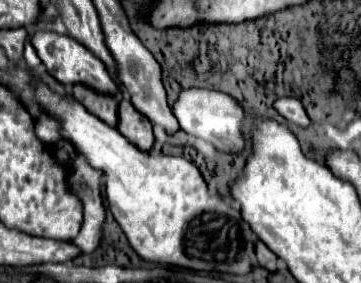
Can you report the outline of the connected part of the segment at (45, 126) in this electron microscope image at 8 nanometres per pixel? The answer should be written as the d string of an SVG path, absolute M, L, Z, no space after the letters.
M47 114L39 116L39 120L35 122L35 134L37 134L37 138L43 144L55 144L55 142L61 140L61 136L59 136L59 124L55 120L51 124L51 120L47 120L47 118L51 118L51 116L47 116Z

